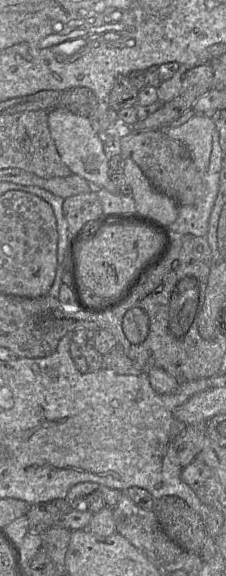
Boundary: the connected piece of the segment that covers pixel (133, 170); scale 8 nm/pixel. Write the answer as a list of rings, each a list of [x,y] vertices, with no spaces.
[[[123,159],[123,175],[132,191],[139,216],[170,226],[178,217],[179,205],[157,191],[131,159]]]

